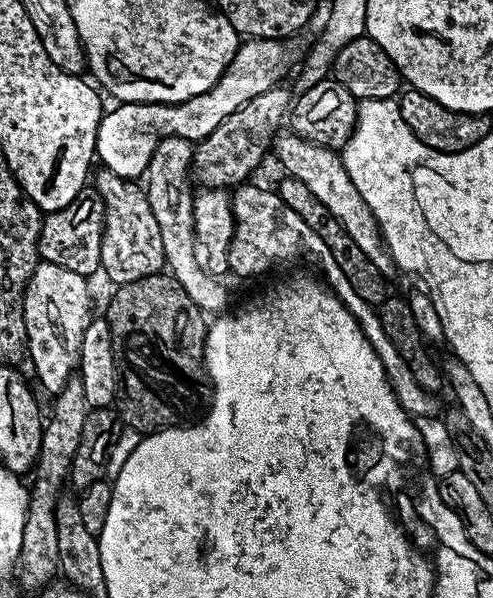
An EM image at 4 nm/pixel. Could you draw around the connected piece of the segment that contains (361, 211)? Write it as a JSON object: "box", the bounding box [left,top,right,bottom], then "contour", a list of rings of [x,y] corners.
{"box":[273,132,399,282],"contour":[[[294,132],[280,133],[273,143],[273,154],[285,168],[284,173],[295,179],[301,180],[309,192],[325,205],[327,211],[334,216],[342,227],[345,228],[347,238],[352,247],[365,253],[373,266],[381,272],[384,279],[393,282],[399,276],[399,269],[390,253],[387,252],[386,242],[382,238],[376,217],[365,204],[360,192],[353,185],[349,174],[345,170],[342,155],[327,146],[318,146]]]}

